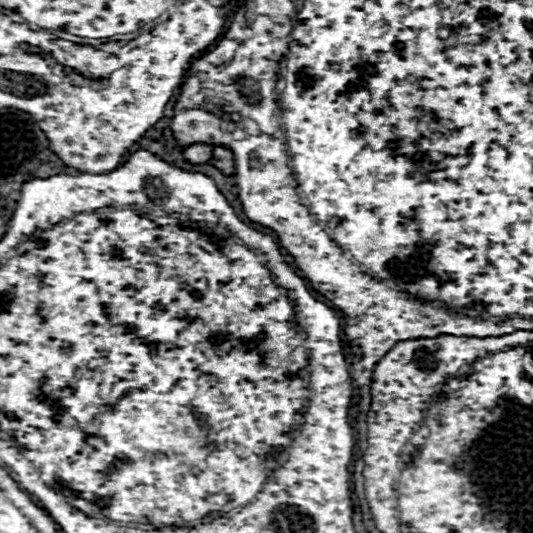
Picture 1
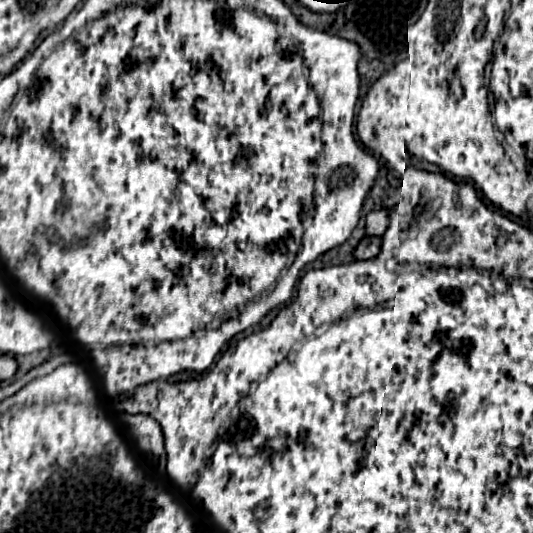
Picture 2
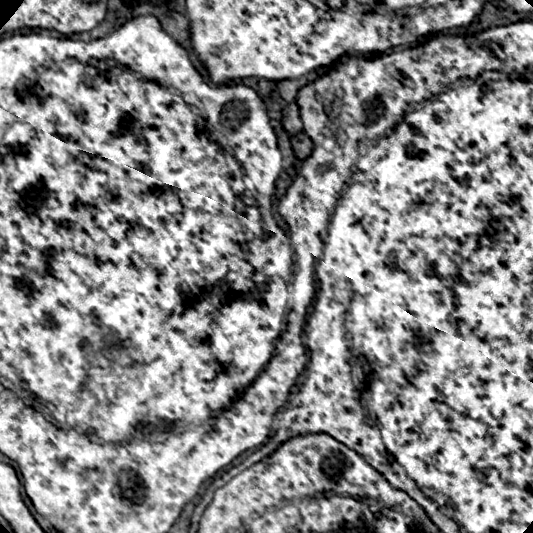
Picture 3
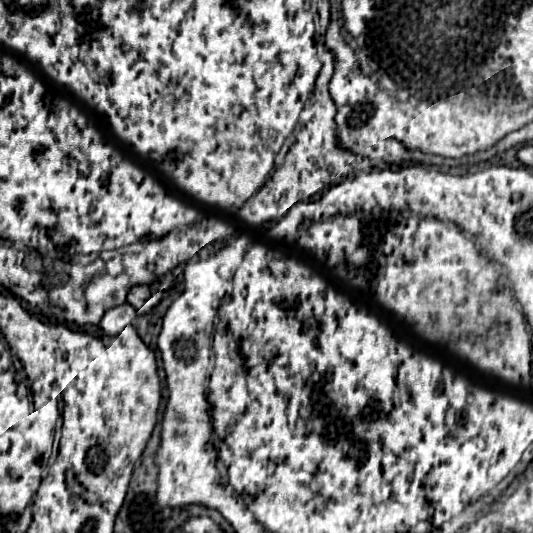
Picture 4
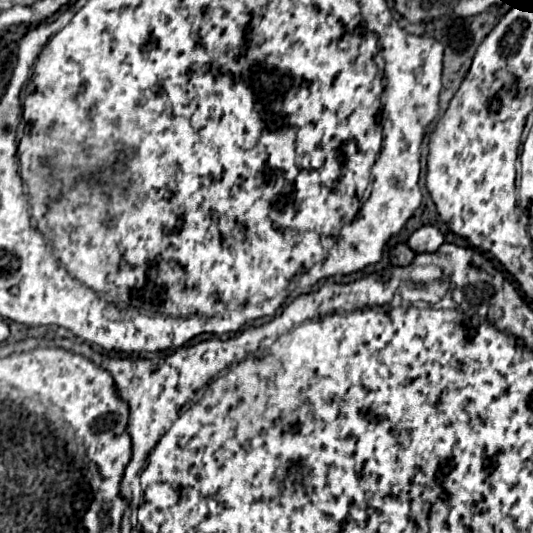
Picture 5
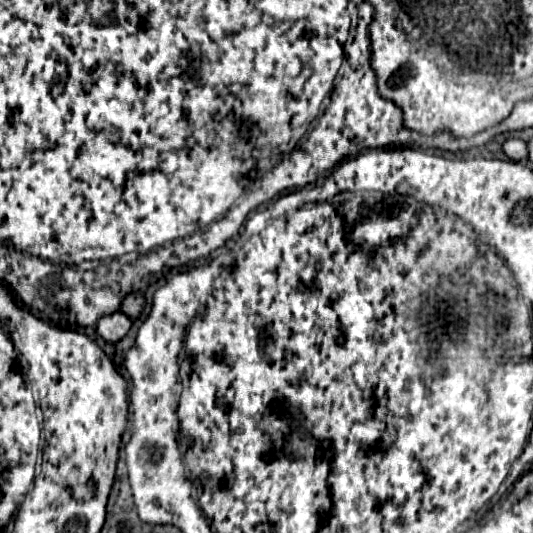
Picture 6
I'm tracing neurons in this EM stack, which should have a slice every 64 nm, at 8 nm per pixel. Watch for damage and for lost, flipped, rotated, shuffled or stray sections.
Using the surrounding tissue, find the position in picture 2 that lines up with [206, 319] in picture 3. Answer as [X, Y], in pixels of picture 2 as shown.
[172, 266]

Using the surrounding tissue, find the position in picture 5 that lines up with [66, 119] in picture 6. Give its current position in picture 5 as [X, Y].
[433, 452]

